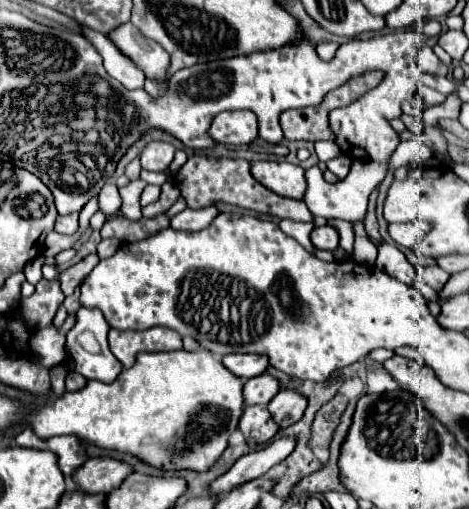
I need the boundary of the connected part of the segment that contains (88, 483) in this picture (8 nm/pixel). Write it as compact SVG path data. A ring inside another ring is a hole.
M100 456L88 460L74 476L72 480L78 484L78 488L86 488L86 492L110 492L118 488L126 476L130 476L134 470L128 462Z

